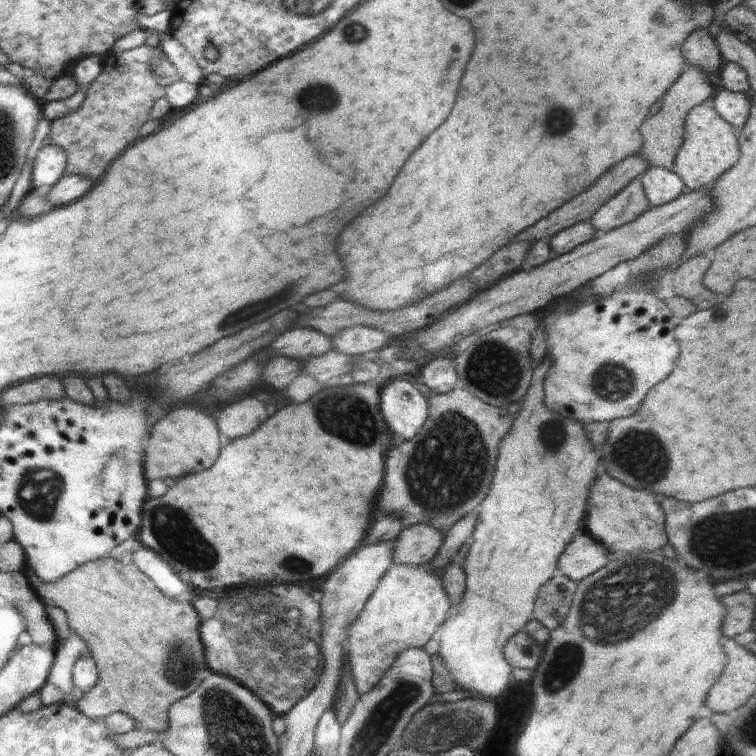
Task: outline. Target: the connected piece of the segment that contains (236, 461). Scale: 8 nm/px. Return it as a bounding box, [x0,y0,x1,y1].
[136,380,388,590]

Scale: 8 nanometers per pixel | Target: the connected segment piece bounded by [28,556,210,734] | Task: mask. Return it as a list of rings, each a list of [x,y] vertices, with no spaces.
[[[130,556],[123,560],[108,557],[84,564],[60,580],[48,584],[38,580],[32,568],[28,568],[28,576],[32,586],[36,584],[36,590],[40,592],[38,597],[43,603],[56,605],[68,614],[66,619],[69,628],[86,642],[89,654],[94,658],[98,682],[92,690],[84,692],[84,696],[77,702],[77,710],[94,719],[105,719],[110,714],[122,712],[132,716],[138,730],[156,734],[168,732],[168,710],[174,706],[174,702],[196,690],[210,673],[200,642],[200,616],[194,606],[186,600],[168,600],[168,596],[164,596],[154,582],[135,566]]]

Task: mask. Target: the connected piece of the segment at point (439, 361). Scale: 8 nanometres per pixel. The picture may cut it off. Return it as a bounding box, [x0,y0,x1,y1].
[418,358,456,394]

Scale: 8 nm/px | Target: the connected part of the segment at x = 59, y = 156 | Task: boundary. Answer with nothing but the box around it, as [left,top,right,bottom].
[32,144,66,188]

